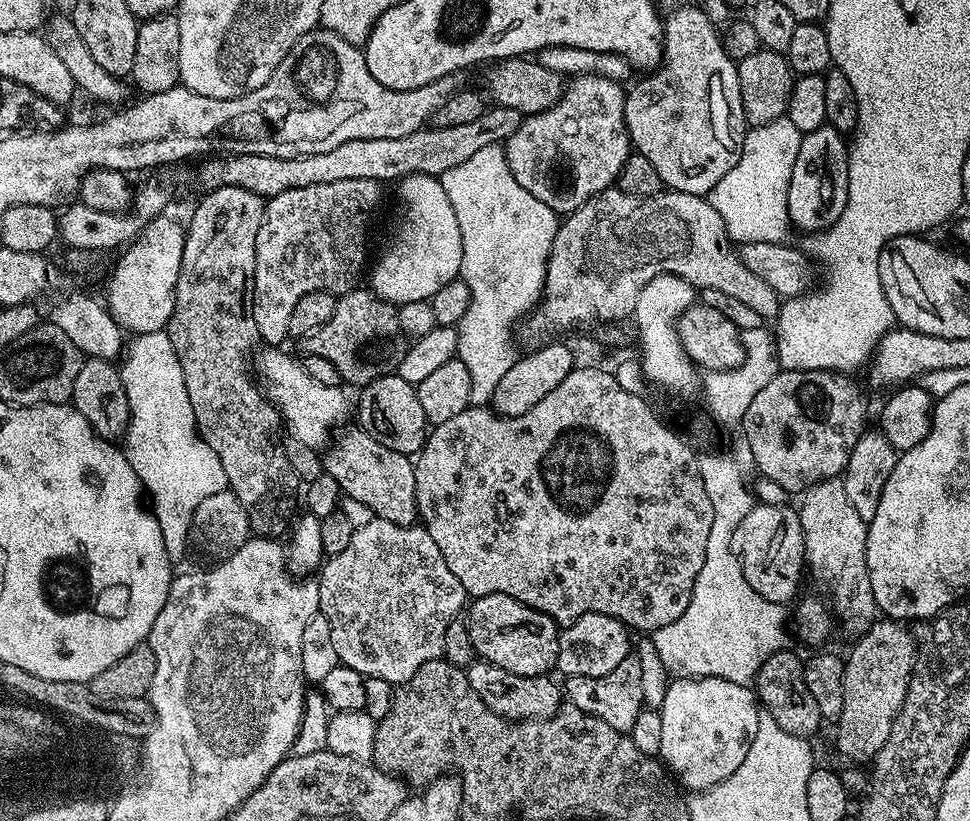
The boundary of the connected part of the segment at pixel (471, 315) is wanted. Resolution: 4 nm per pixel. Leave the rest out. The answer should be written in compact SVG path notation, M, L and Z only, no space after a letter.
M491 144L478 150L466 162L450 166L439 176L450 206L458 218L458 230L462 230L462 266L460 276L470 286L470 306L462 314L456 337L456 354L459 360L466 362L470 370L469 405L484 406L491 401L498 382L502 382L506 370L514 366L518 351L512 345L512 327L523 321L528 313L540 303L544 295L544 279L548 269L548 259L558 227L558 213L546 202L534 198L526 186L518 186L518 178L510 170L501 145Z

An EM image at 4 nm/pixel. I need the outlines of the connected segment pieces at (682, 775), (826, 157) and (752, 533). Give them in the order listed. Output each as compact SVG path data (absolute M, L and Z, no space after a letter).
M699 676L693 680L673 679L658 711L662 718L659 759L666 765L667 771L692 792L702 792L706 788L718 786L730 778L738 766L742 766L750 750L750 742L754 742L754 734L758 734L758 718L762 715L761 705L751 687L738 686L738 682L726 682L726 678L713 676Z
M826 122L818 130L810 130L799 137L788 187L788 214L794 214L790 221L793 229L801 228L804 234L819 234L842 214L848 201L849 151L845 135Z
M757 503L742 518L738 530L734 530L732 549L740 560L746 582L754 586L766 602L785 606L791 605L801 591L800 579L806 576L806 557L804 554L804 535L800 513L795 507L788 508L787 503Z

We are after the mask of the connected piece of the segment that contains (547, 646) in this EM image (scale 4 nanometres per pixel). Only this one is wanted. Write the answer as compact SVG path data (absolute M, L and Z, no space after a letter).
M486 594L475 597L467 605L466 619L472 650L479 659L502 666L502 670L510 670L510 674L523 676L542 676L556 668L558 625L546 614L535 612L506 594Z

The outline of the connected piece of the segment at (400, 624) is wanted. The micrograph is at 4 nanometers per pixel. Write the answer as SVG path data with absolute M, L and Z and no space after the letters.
M373 518L366 522L366 526L353 531L350 542L342 554L334 554L323 561L318 572L318 583L320 585L320 613L330 622L330 639L334 641L334 650L338 650L340 663L350 666L350 670L358 670L366 678L382 678L393 686L404 684L422 667L426 662L439 660L444 654L444 639L446 638L446 626L461 615L466 604L466 593L462 582L450 574L450 566L446 566L446 558L442 558L442 550L438 550L434 538L430 538L428 531L419 523L410 526L398 526L389 520Z

